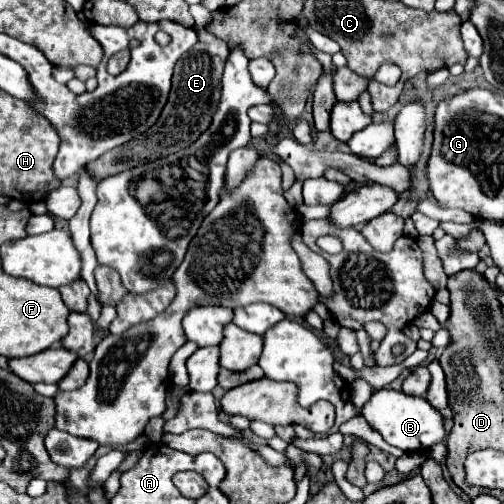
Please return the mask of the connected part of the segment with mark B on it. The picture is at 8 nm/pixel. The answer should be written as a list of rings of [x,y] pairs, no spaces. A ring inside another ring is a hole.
[[[381,389],[373,393],[373,397],[363,407],[363,417],[375,431],[381,433],[381,437],[389,445],[399,447],[405,453],[429,451],[429,447],[433,447],[435,443],[441,443],[447,435],[441,413],[433,405],[429,405],[425,397],[411,397],[393,389]]]

